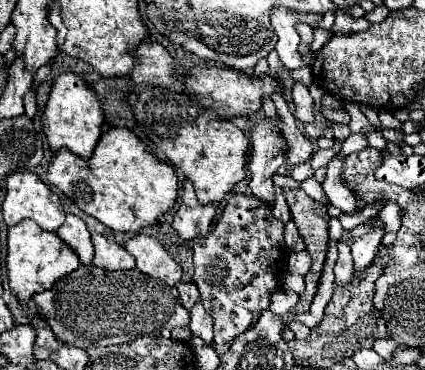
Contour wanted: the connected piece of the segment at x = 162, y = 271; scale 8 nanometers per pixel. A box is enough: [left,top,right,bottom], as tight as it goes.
[126,235,182,285]

